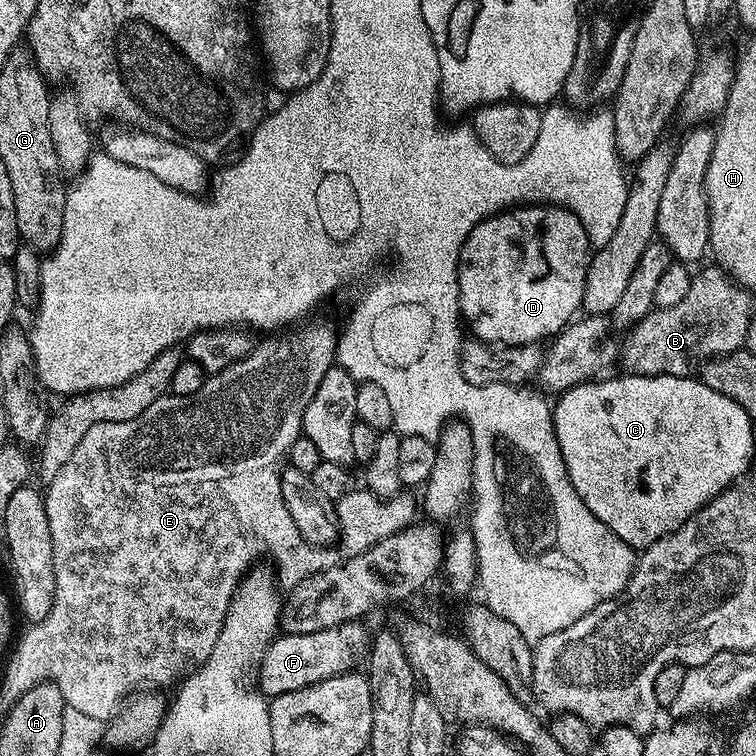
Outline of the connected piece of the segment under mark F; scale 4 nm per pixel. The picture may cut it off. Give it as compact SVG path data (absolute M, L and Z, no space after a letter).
M360 620L339 624L336 628L318 630L314 634L280 634L268 645L264 663L258 669L258 684L265 697L286 694L290 690L302 690L314 682L340 676L349 671L356 659L365 655L370 644L370 632L363 628Z

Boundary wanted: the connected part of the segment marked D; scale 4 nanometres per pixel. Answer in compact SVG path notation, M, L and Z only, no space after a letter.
M529 204L489 216L470 230L460 251L456 281L463 323L472 327L471 335L475 339L489 344L535 344L555 337L572 323L572 308L583 305L593 255L592 243L582 234L580 219L569 208Z

